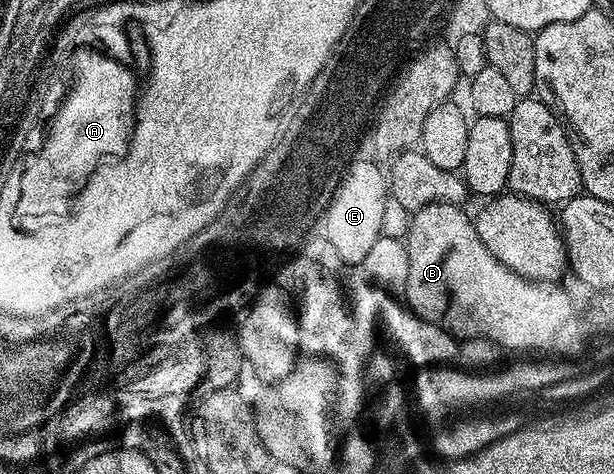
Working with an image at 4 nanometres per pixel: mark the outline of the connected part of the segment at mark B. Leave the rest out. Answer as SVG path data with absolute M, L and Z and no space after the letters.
M431 204L422 206L411 213L406 235L408 249L408 273L403 299L412 313L420 319L437 324L457 338L486 338L500 345L501 349L517 348L528 352L531 348L551 349L555 335L573 319L572 300L559 287L559 283L550 280L530 280L520 276L514 270L502 266L490 250L478 238L473 217L464 213L459 204Z

